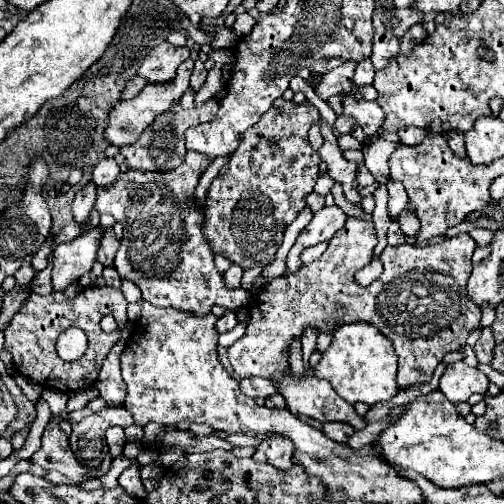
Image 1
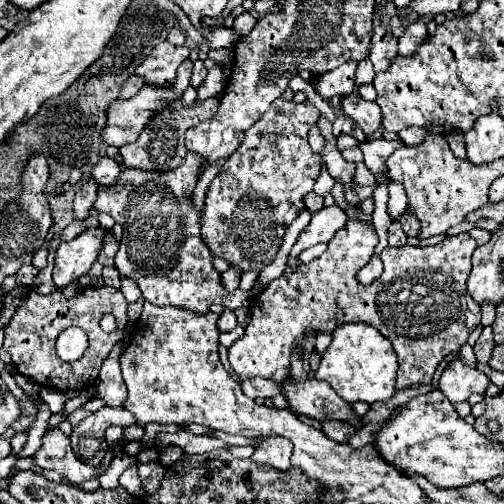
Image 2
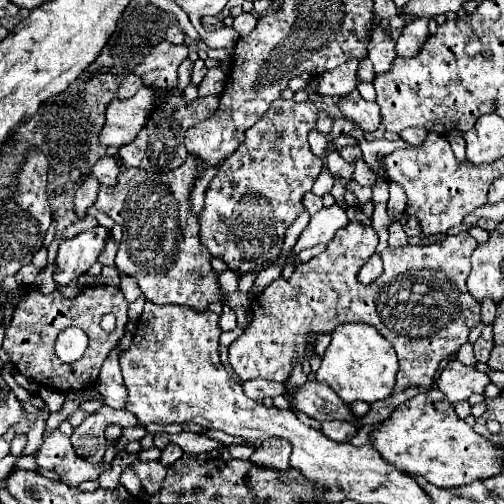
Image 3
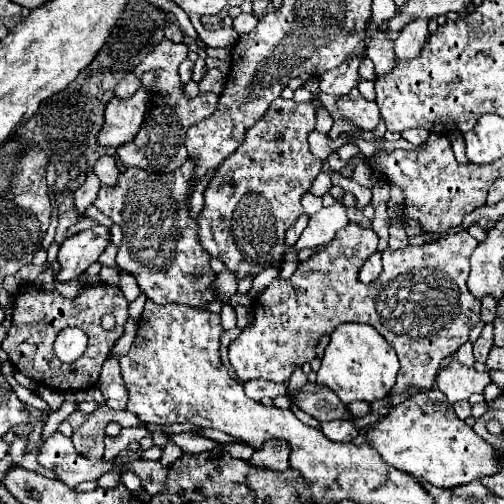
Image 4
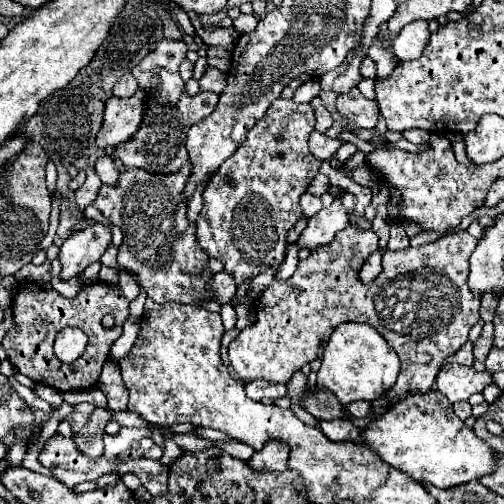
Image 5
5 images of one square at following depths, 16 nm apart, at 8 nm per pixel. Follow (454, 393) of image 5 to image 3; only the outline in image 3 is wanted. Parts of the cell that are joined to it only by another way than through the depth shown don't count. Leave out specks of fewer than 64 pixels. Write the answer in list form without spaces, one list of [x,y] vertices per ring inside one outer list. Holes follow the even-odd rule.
[[[450,362],[436,382],[438,390],[444,392],[444,396],[454,404],[460,400],[468,400],[470,394],[478,392],[482,394],[484,388],[490,384],[490,378],[486,372],[478,372],[476,368],[464,366],[460,362]]]

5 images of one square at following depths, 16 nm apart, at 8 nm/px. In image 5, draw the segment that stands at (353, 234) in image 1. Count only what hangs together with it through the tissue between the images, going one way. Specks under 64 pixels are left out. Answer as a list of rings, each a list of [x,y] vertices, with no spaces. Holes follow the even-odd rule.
[[[354,224],[340,230],[330,244],[312,248],[306,260],[298,262],[298,270],[286,282],[272,282],[262,298],[254,302],[256,322],[254,326],[244,328],[236,340],[228,346],[230,364],[240,376],[242,382],[266,380],[266,382],[288,382],[296,370],[304,364],[310,364],[324,338],[328,338],[334,328],[342,322],[366,322],[374,326],[386,342],[396,350],[402,370],[396,384],[386,392],[388,400],[396,396],[408,396],[412,392],[428,392],[432,390],[434,378],[442,366],[442,362],[456,354],[468,340],[470,328],[478,322],[480,314],[480,296],[476,296],[468,286],[468,260],[476,248],[476,238],[468,232],[456,232],[438,238],[432,244],[422,244],[418,248],[408,246],[406,250],[386,250],[384,252],[384,268],[380,276],[368,284],[360,280],[360,266],[364,260],[376,252],[378,236],[372,230],[358,230]]]

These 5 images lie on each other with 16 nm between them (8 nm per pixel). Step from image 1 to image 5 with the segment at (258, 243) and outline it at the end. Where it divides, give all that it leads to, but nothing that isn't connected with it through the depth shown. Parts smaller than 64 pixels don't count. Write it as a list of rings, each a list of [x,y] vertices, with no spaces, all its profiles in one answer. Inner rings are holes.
[[[282,98],[274,100],[272,106],[268,108],[268,112],[264,114],[264,118],[262,118],[254,128],[250,128],[246,140],[240,144],[240,148],[234,152],[234,156],[228,158],[228,160],[218,168],[218,172],[214,174],[214,178],[206,184],[206,188],[204,188],[204,192],[202,192],[204,206],[202,206],[202,212],[200,212],[198,220],[196,220],[196,242],[198,242],[198,246],[200,246],[210,258],[216,258],[216,260],[220,260],[220,262],[224,264],[224,272],[228,272],[228,274],[234,278],[236,286],[240,286],[240,284],[252,280],[256,274],[264,272],[266,266],[272,268],[272,270],[280,268],[282,262],[286,260],[286,238],[288,238],[288,232],[290,232],[290,230],[296,226],[296,222],[304,216],[302,210],[300,210],[300,204],[298,204],[300,194],[306,192],[306,184],[318,174],[318,168],[320,168],[320,160],[316,160],[316,158],[310,154],[310,150],[308,150],[308,136],[310,136],[312,132],[314,132],[314,112],[312,112],[312,106],[310,106],[310,104],[296,104],[294,100],[282,100]]]

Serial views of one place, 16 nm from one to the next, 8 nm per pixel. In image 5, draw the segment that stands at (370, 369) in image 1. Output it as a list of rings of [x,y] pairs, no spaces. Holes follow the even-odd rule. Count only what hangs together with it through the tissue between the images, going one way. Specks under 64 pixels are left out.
[[[344,322],[332,332],[328,344],[324,346],[322,366],[318,370],[318,386],[332,392],[342,404],[350,404],[356,400],[372,402],[396,382],[398,374],[400,360],[396,352],[392,348],[388,352],[388,342],[372,326]]]

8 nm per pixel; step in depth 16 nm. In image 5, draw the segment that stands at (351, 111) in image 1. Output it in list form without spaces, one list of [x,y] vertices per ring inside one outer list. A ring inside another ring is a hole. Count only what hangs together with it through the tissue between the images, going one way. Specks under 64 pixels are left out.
[[[356,86],[344,94],[338,94],[336,108],[338,108],[340,116],[352,120],[360,128],[374,128],[378,122],[376,102],[366,98]]]

